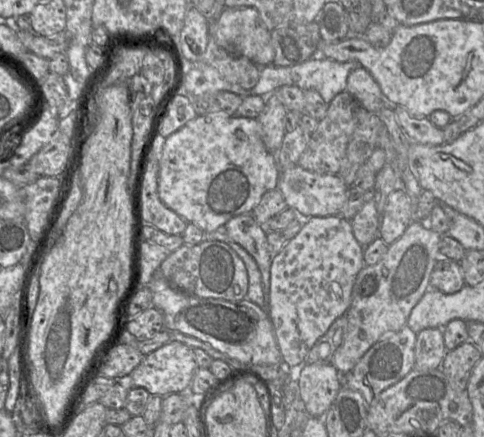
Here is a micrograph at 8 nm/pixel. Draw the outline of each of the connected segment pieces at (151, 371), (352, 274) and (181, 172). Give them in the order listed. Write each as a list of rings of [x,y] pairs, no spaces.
[[[171,341],[144,356],[141,363],[130,374],[134,387],[146,389],[151,396],[167,396],[172,393],[187,391],[198,365],[193,348],[182,342]]]
[[[341,216],[311,217],[303,221],[301,230],[276,254],[270,268],[268,316],[273,324],[278,348],[286,368],[301,366],[315,342],[332,323],[345,315],[357,274],[364,264],[364,246],[354,237],[350,220]]]
[[[209,113],[196,116],[162,141],[158,195],[162,203],[187,224],[192,223],[203,232],[209,233],[224,228],[235,216],[252,214],[263,194],[277,188],[279,175],[277,156],[265,147],[256,118]]]

